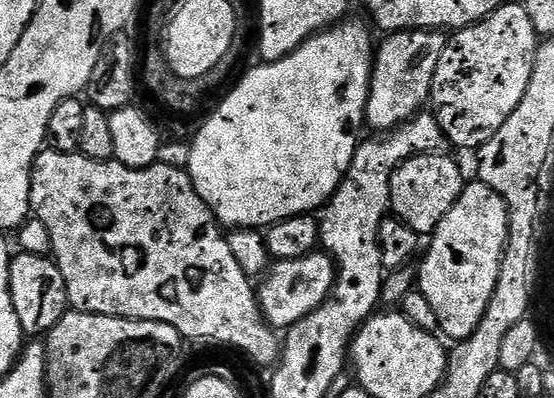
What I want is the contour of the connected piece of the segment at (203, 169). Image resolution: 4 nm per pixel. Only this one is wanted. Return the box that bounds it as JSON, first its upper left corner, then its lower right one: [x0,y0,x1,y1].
[186,18,374,229]

